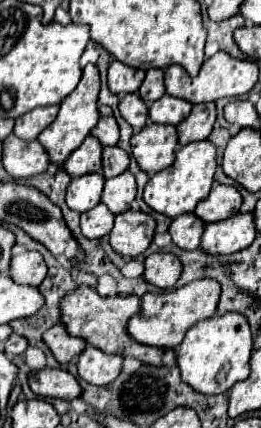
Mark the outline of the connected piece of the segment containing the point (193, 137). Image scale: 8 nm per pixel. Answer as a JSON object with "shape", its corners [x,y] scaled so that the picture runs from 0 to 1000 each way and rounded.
{"shape":[[[762,243],[739,248],[732,266],[678,294],[678,318],[686,336],[724,336],[724,332],[762,332],[785,327],[824,290],[824,243]]]}

